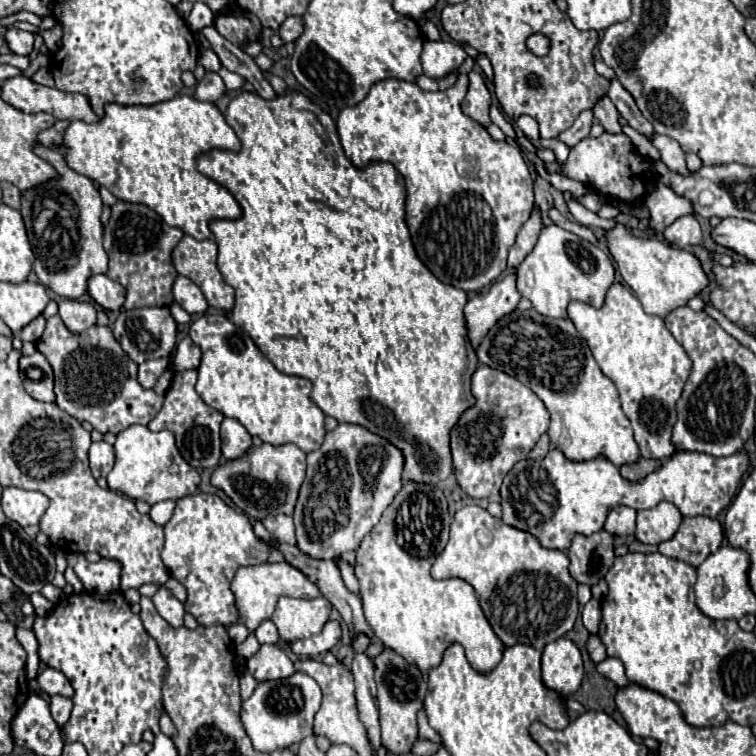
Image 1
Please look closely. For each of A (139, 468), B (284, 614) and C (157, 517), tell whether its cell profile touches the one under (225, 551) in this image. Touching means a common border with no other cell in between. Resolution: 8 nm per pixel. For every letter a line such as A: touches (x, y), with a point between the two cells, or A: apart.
A: touches (184, 497)
B: apart
C: touches (172, 514)

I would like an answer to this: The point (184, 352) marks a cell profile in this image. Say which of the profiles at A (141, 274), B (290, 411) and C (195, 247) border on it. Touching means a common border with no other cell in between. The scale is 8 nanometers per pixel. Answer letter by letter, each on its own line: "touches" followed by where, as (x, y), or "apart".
A: apart
B: touches (198, 346)
C: apart

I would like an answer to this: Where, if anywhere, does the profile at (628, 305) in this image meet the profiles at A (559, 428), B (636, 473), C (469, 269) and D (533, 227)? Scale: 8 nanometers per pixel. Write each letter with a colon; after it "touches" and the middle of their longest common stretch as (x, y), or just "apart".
A: touches (611, 381)
B: touches (651, 458)
C: apart
D: apart

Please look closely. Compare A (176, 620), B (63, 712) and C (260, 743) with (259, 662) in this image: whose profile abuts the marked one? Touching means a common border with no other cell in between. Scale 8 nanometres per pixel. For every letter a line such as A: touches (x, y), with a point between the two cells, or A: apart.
A: apart
B: apart
C: touches (279, 678)

